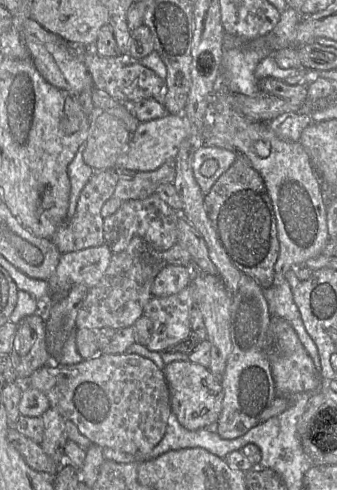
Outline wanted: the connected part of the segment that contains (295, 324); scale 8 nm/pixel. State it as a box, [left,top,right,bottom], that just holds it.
[263,276,321,373]

